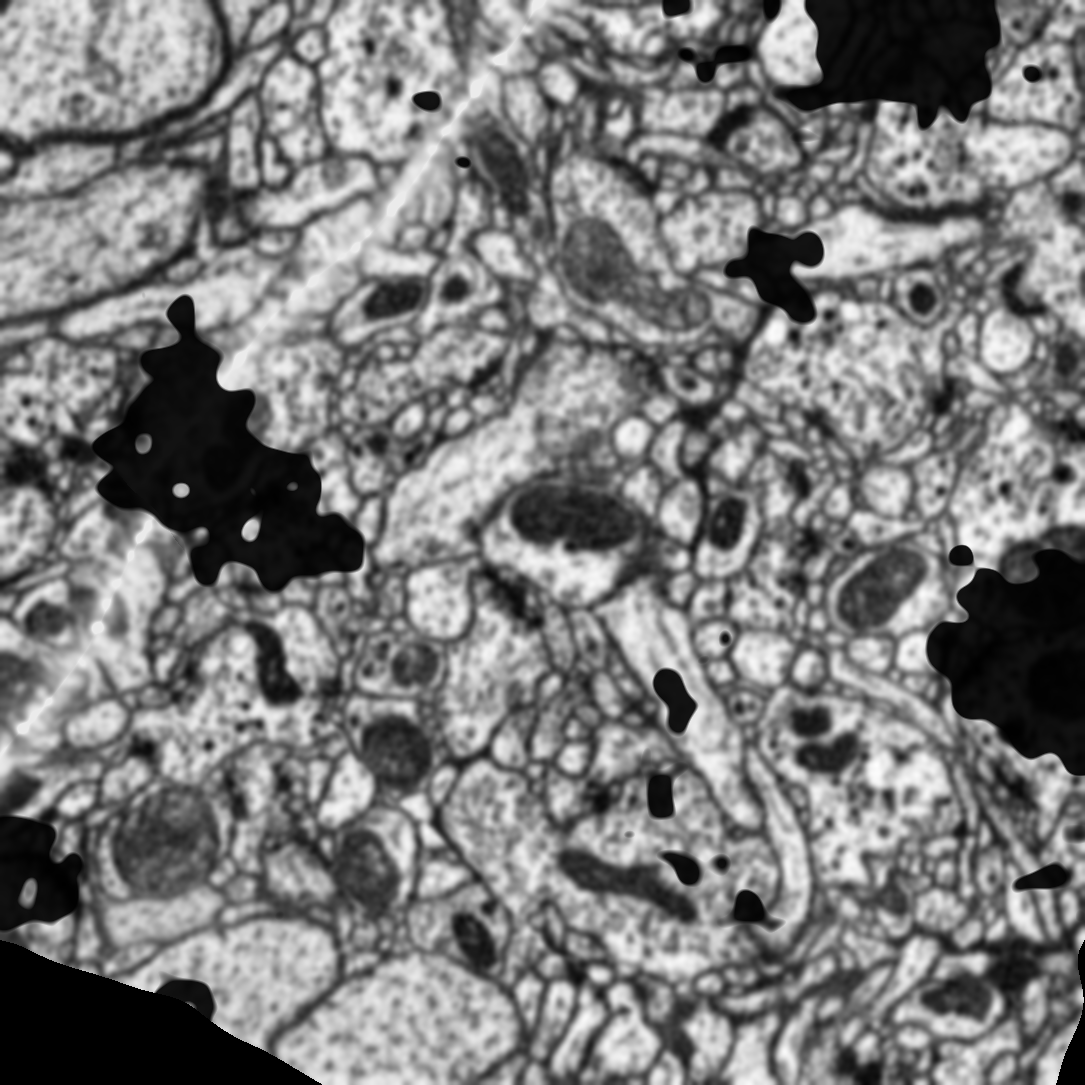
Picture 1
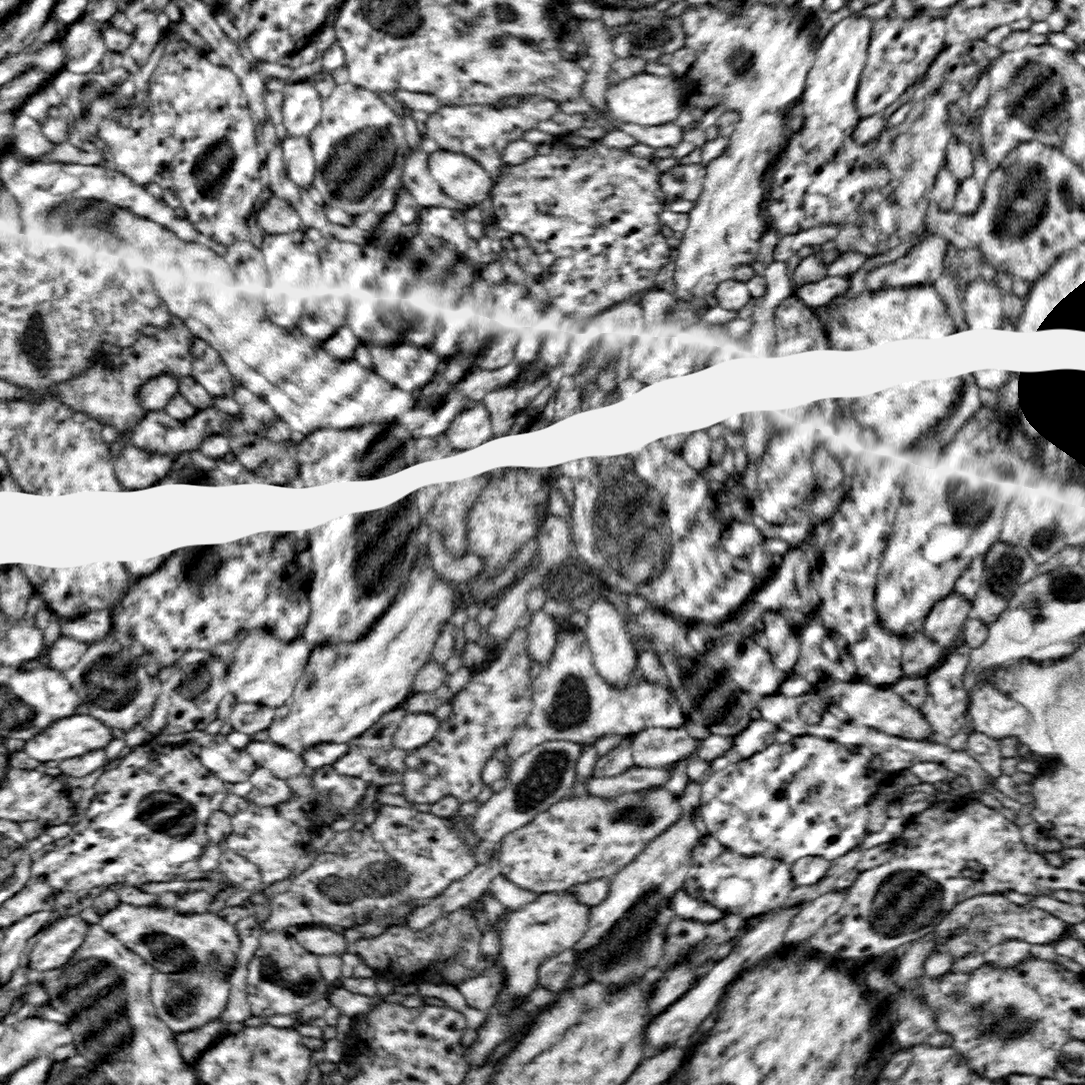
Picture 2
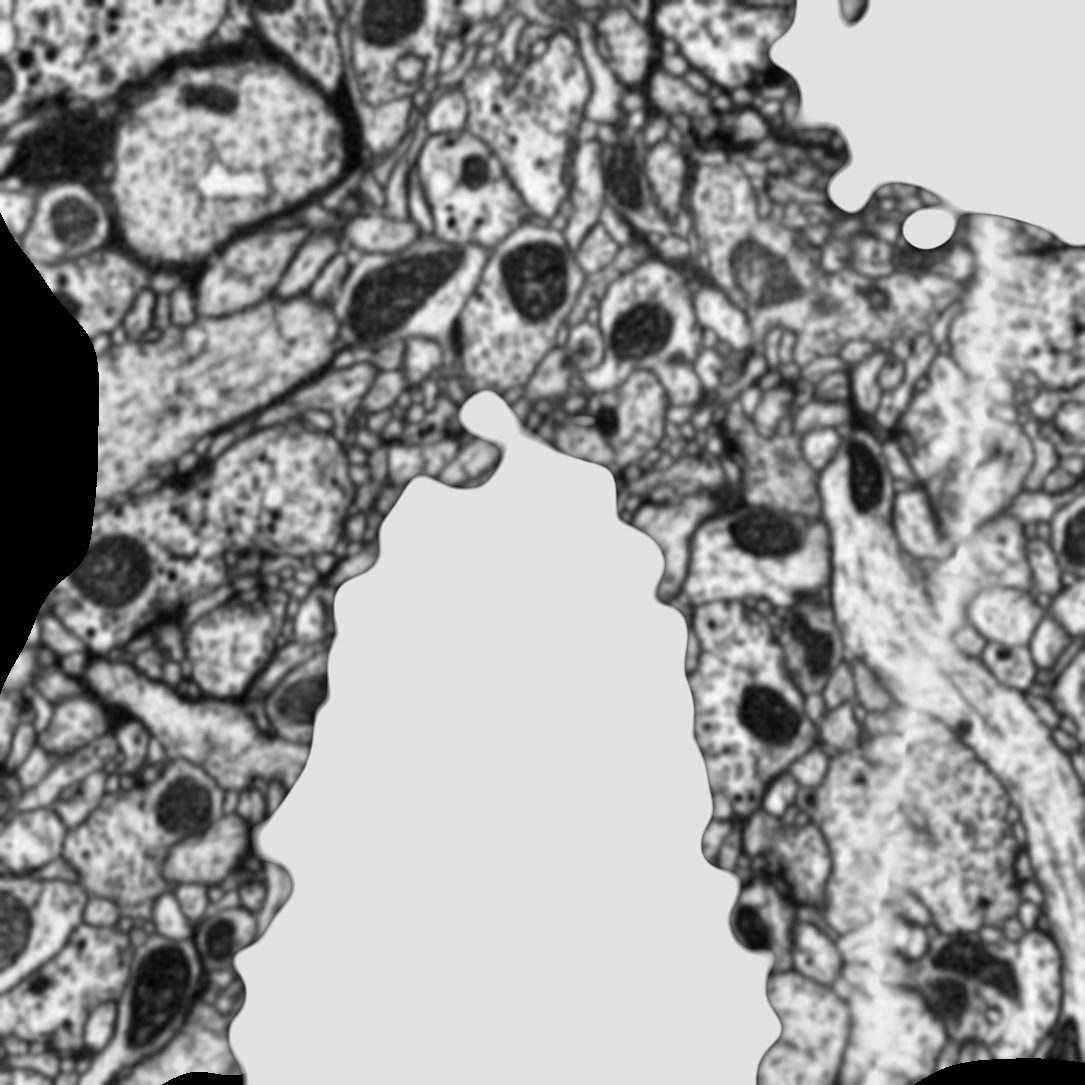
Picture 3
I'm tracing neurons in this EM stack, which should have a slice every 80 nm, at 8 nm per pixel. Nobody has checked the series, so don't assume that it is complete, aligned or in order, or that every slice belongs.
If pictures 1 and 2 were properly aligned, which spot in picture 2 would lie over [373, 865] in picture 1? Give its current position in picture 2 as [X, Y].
[8, 707]

